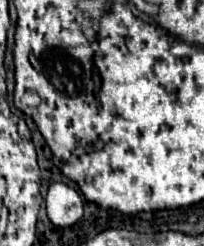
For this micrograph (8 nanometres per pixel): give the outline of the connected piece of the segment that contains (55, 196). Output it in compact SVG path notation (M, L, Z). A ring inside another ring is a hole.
M56 182L46 194L46 212L54 226L72 226L82 218L82 198L78 190Z

